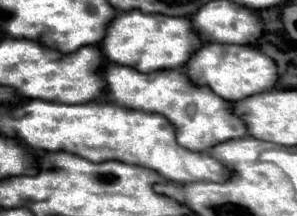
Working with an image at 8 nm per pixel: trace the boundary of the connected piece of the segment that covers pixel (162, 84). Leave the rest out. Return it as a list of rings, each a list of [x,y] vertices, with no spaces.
[[[106,65],[104,71],[108,83],[108,99],[136,111],[152,111],[168,117],[176,127],[178,143],[190,151],[208,151],[212,145],[246,137],[248,127],[240,117],[232,113],[230,101],[216,97],[212,89],[196,89],[196,85],[188,85],[188,77],[184,77],[184,69],[174,71],[154,71],[154,73],[140,73],[132,67],[124,65]]]

